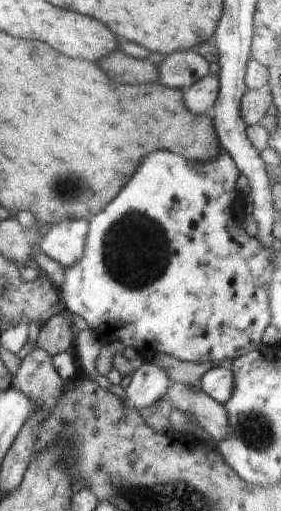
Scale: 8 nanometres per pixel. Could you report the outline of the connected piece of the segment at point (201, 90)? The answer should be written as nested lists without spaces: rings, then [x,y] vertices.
[[[207,74],[204,78],[187,87],[185,92],[185,106],[193,114],[210,114],[215,100],[218,98],[220,85],[217,76]]]

